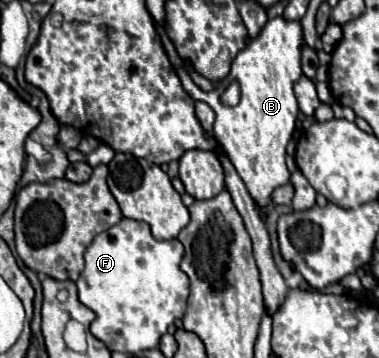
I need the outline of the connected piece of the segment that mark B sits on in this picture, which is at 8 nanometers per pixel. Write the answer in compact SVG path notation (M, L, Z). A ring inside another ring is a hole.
M283 16L269 18L267 24L261 28L261 32L251 38L251 42L237 54L233 60L233 70L221 84L215 86L211 92L203 92L183 70L183 64L179 64L179 56L175 56L175 48L171 40L167 40L164 27L155 24L161 42L171 58L171 62L177 66L177 74L181 78L181 84L185 92L193 100L201 100L209 104L215 112L215 126L213 136L223 146L225 154L229 156L231 164L235 166L237 174L245 182L251 198L259 206L271 204L269 196L271 192L289 182L289 170L285 166L285 146L291 140L291 134L295 130L295 120L299 114L297 98L293 94L293 84L303 76L301 70L301 48L303 48L303 28L299 20L285 20ZM231 82L239 82L241 88L241 100L237 106L225 106L221 102L221 94L229 88Z

